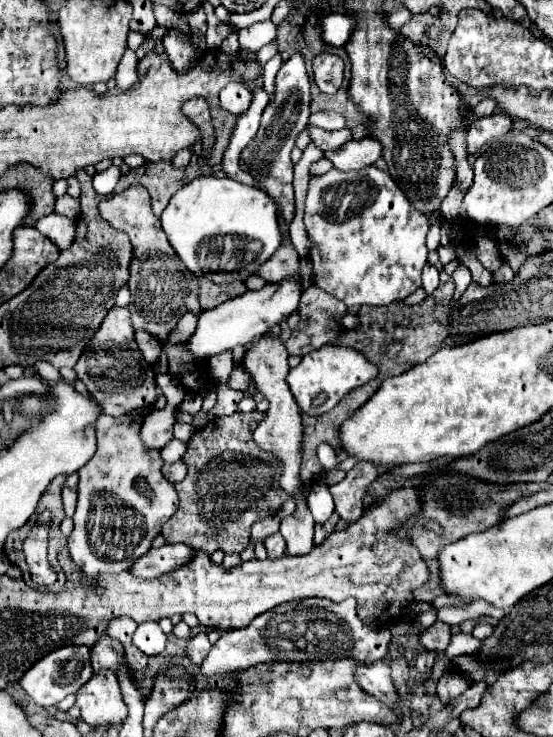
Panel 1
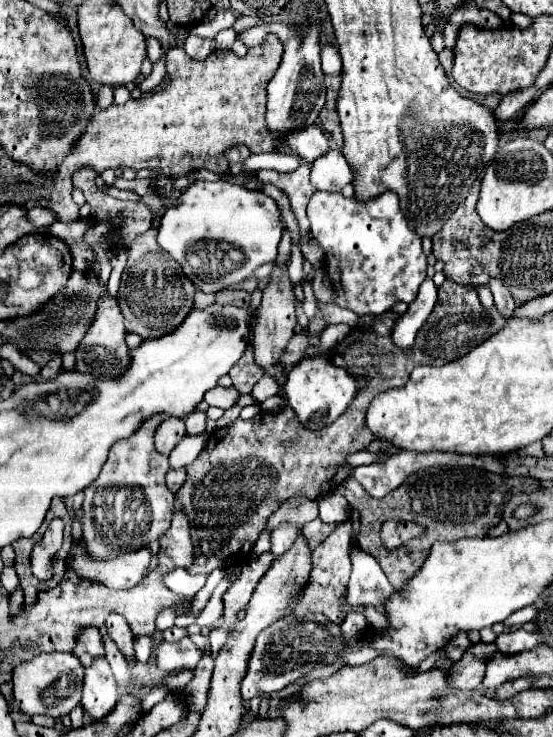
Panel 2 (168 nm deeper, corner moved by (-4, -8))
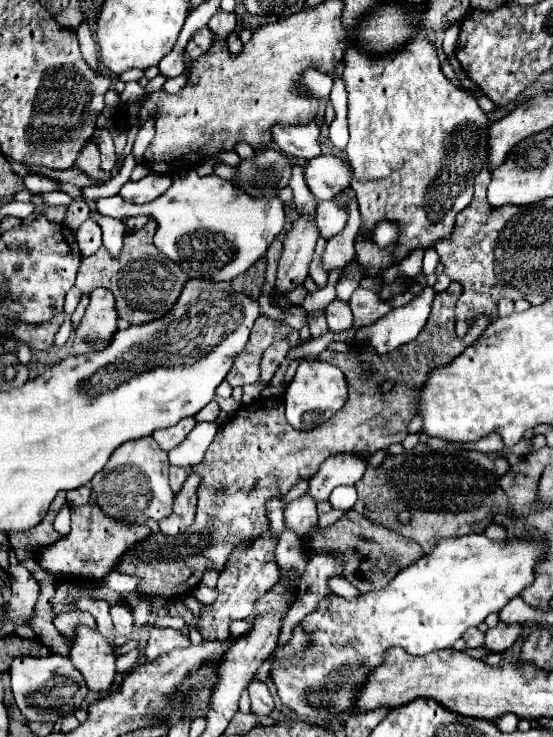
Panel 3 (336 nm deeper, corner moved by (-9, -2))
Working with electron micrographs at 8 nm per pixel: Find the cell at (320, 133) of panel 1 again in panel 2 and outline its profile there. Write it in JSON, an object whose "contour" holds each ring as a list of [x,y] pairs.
{"contour":[[[311,124],[291,130],[285,136],[285,148],[303,158],[305,162],[313,164],[321,154],[329,150],[329,138],[317,124]]]}

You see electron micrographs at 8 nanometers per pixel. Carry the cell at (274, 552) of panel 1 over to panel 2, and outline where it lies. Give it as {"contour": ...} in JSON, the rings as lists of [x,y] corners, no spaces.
{"contour":[[[279,524],[279,528],[271,532],[271,552],[275,556],[281,556],[283,552],[287,552],[297,540],[299,532],[301,528],[297,524]]]}

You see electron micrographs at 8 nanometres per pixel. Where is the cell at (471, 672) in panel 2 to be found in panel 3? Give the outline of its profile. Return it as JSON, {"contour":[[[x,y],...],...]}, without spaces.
{"contour":[[[498,622],[496,628],[490,628],[486,632],[486,640],[484,640],[484,650],[486,654],[490,652],[504,652],[506,648],[512,646],[512,642],[520,636],[522,632],[522,626],[520,624],[504,624],[504,622]]]}

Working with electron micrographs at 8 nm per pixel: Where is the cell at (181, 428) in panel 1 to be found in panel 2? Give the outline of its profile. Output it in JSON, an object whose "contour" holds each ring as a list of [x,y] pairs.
{"contour":[[[193,412],[187,416],[185,424],[187,424],[187,434],[201,434],[201,432],[205,432],[207,414],[205,412]]]}

